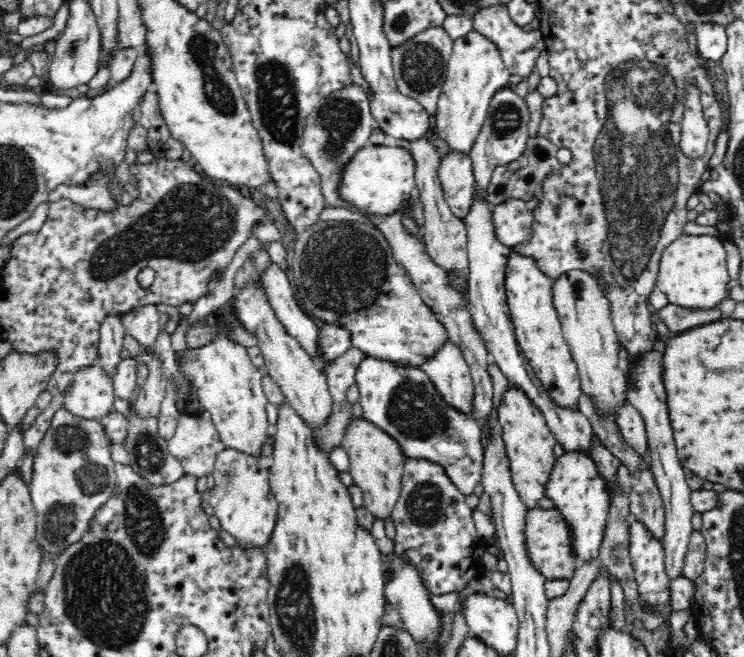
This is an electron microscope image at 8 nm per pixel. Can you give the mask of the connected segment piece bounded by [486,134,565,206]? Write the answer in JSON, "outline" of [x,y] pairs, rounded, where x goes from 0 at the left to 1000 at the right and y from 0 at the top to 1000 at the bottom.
{"outline":[[[722,204],[711,209],[704,231],[694,244],[664,254],[657,283],[653,286],[653,297],[659,311],[667,314],[681,301],[699,301],[703,306],[715,304],[715,301],[727,303],[731,274],[742,265],[753,265],[759,253],[747,239],[750,227],[735,210],[724,209]]]}

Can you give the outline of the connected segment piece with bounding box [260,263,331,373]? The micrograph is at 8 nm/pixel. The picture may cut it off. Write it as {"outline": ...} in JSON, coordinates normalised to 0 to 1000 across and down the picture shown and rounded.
{"outline":[[[364,400],[351,419],[352,437],[363,455],[363,464],[372,478],[372,484],[379,490],[386,508],[394,513],[403,528],[414,539],[414,543],[430,560],[435,568],[444,557],[445,551],[437,545],[437,540],[431,536],[429,527],[430,519],[430,499],[427,493],[417,484],[417,478],[407,473],[398,460],[398,447],[395,447],[395,438],[387,432],[387,423],[384,422],[384,412],[379,411],[372,402]]]}

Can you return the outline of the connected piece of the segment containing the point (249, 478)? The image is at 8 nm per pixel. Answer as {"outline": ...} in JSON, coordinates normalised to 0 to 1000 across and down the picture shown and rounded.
{"outline":[[[302,683],[290,697],[282,731],[280,767],[300,807],[317,817],[323,833],[355,831],[366,813],[374,782],[374,763],[364,752],[362,703],[351,696]]]}

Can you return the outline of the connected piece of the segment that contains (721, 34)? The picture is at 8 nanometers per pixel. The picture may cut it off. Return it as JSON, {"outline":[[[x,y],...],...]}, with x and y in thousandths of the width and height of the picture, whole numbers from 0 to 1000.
{"outline":[[[964,33],[935,35],[934,58],[942,85],[960,94],[966,93],[977,75],[974,40]]]}

